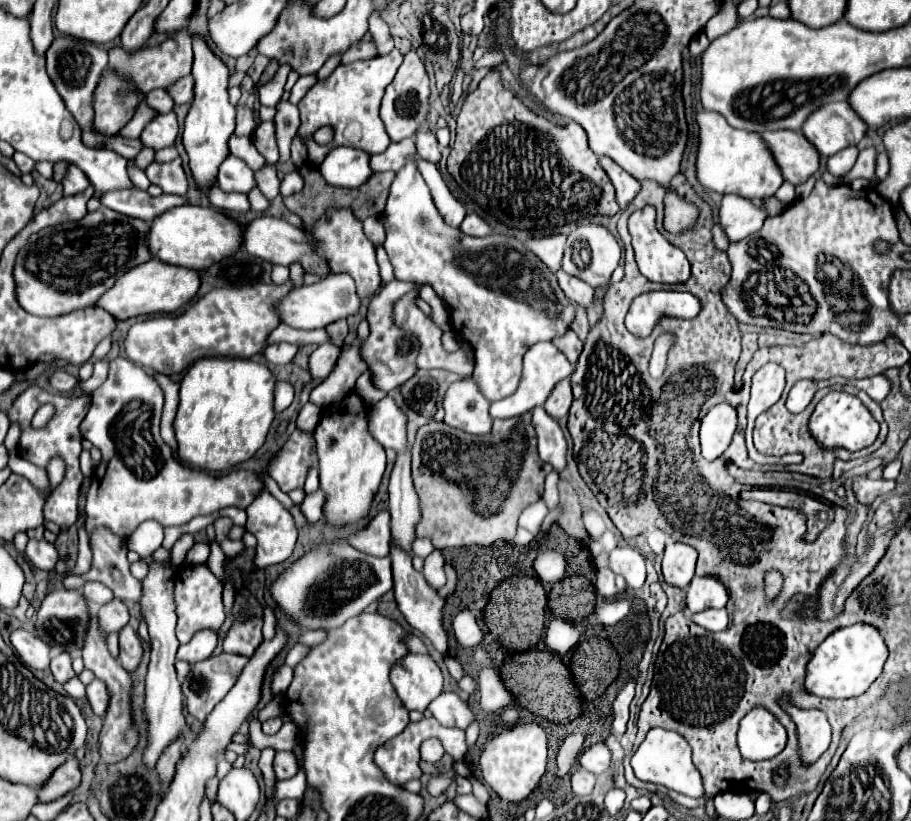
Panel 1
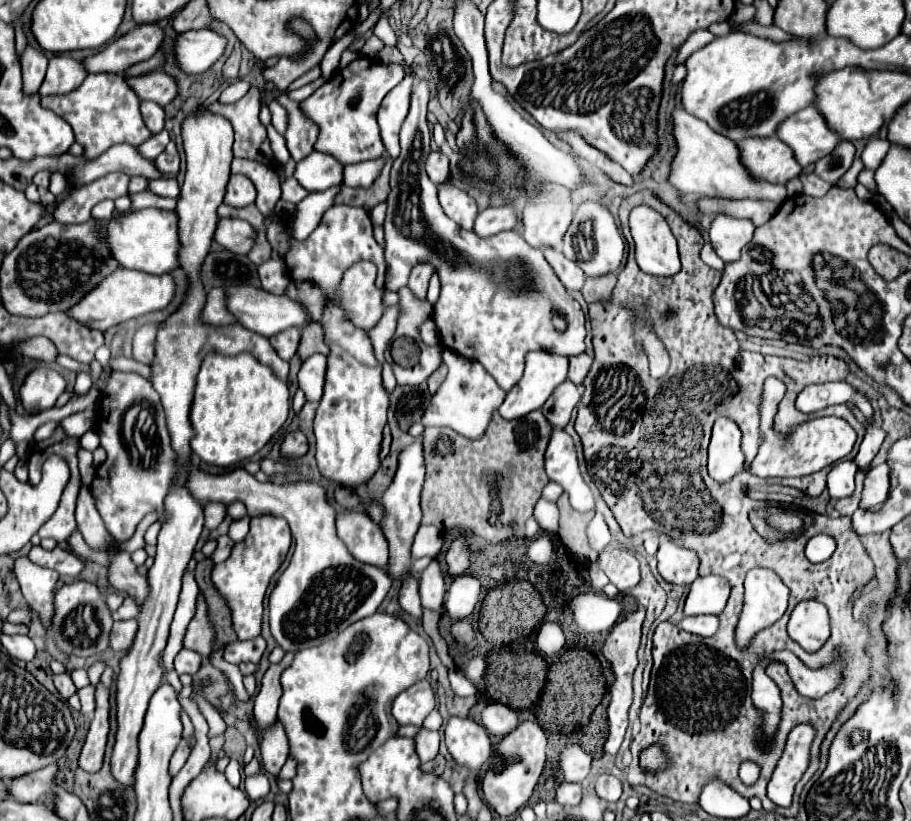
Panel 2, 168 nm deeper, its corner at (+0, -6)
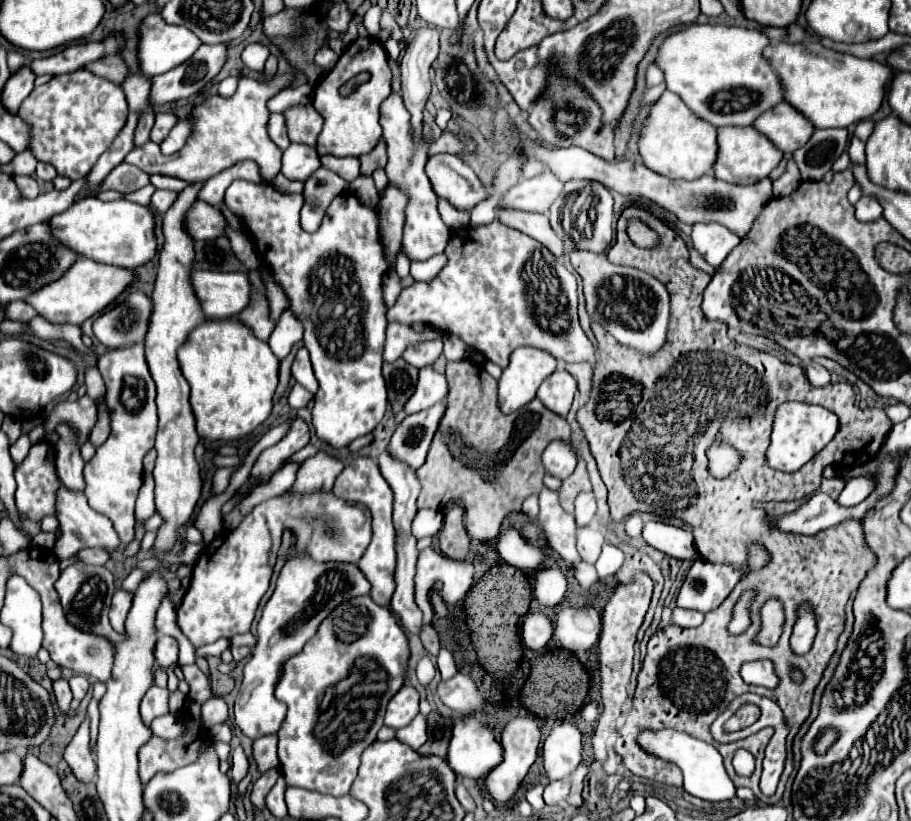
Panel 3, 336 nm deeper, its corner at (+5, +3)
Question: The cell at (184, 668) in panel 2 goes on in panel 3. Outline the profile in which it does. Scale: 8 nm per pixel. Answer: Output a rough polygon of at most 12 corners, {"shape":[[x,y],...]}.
{"shape":[[162,635],[154,647],[160,667],[178,661],[178,643]]}

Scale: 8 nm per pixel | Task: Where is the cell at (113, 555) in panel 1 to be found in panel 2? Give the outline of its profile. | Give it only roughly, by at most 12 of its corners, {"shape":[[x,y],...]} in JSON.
{"shape":[[81,486],[77,528],[89,548],[113,554],[145,546],[143,534],[157,521],[150,512],[131,540],[109,534],[95,510],[89,488]]}

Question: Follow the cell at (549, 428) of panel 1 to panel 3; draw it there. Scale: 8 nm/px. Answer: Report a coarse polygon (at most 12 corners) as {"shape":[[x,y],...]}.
{"shape":[[562,441],[542,455],[546,471],[558,479],[576,469],[576,455]]}

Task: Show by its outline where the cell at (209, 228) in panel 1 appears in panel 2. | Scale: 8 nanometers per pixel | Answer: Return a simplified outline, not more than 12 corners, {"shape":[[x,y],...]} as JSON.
{"shape":[[133,210],[101,224],[123,268],[179,268],[179,216]]}

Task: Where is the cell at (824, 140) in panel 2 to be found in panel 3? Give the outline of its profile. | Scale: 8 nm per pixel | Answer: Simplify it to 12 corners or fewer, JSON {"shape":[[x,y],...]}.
{"shape":[[778,103],[752,127],[780,151],[800,149],[814,133],[802,113]]}

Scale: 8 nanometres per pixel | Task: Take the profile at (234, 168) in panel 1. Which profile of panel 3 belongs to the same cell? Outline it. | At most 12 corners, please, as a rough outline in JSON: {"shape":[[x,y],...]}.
{"shape":[[234,181],[224,203],[302,323],[336,449],[388,405],[388,259],[344,191],[320,229],[300,193]]}

